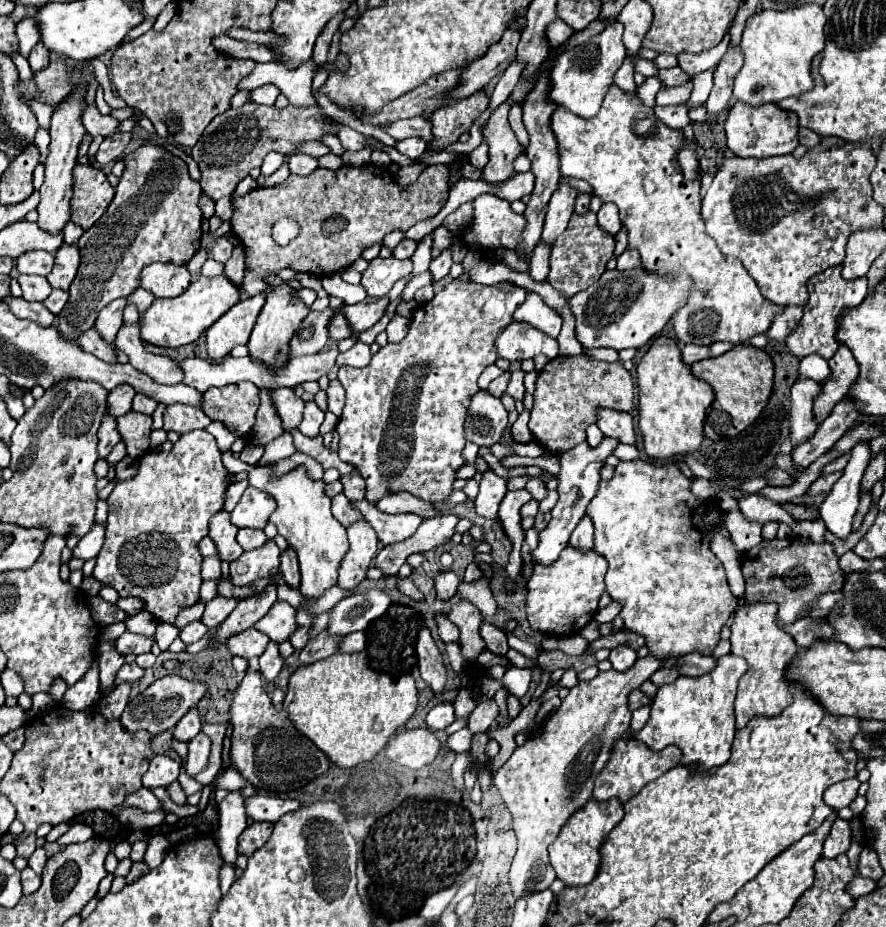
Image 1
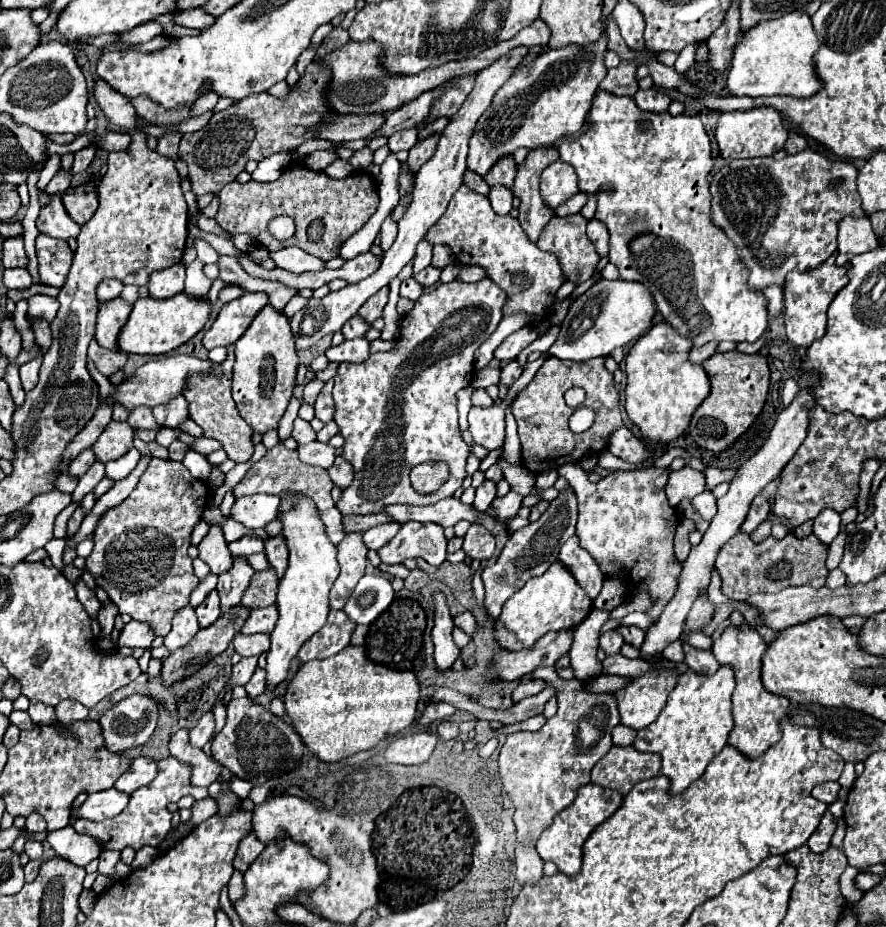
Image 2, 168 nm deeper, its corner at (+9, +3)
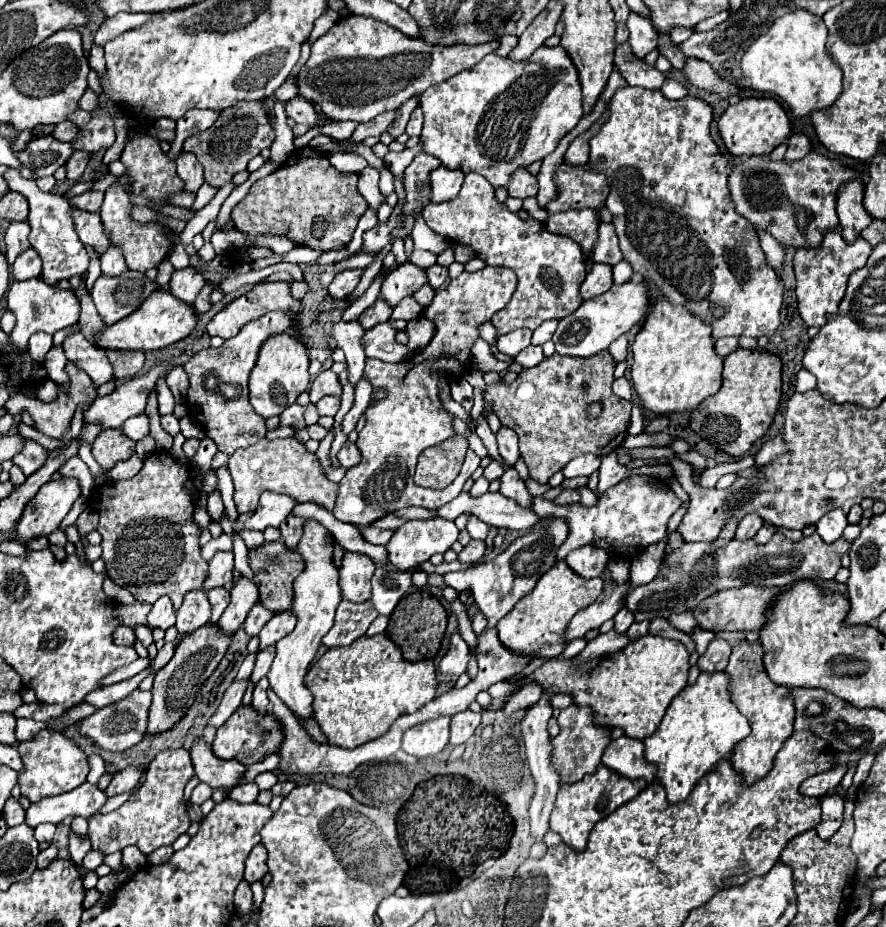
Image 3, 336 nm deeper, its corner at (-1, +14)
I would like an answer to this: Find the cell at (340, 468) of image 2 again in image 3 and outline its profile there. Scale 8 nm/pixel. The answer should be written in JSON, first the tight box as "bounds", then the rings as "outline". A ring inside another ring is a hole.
{"bounds":[338,442,362,470],"outline":[[[346,442],[346,446],[338,452],[338,460],[340,460],[342,468],[344,468],[344,470],[348,470],[348,468],[354,468],[356,464],[360,464],[362,456],[360,456],[360,450],[356,448],[356,444]]]}

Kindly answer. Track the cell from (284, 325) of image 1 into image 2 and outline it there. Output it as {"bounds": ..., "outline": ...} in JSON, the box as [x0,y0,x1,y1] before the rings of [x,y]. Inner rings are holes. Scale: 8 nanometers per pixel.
{"bounds":[232,305,298,433],"outline":[[[272,305],[260,311],[252,325],[246,329],[246,333],[236,341],[236,363],[234,363],[234,379],[232,379],[232,397],[240,411],[240,417],[254,429],[254,433],[266,433],[268,429],[276,429],[280,417],[284,415],[292,393],[294,393],[294,381],[296,381],[296,369],[298,369],[298,355],[294,347],[294,337],[290,331],[290,321],[280,311],[276,311]]]}

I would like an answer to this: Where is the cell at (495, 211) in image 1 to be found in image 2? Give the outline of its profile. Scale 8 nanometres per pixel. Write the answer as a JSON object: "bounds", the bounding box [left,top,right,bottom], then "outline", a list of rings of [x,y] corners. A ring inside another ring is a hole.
{"bounds":[426,185,566,319],"outline":[[[462,185],[452,197],[446,213],[426,231],[428,243],[444,243],[452,249],[454,257],[462,265],[478,265],[486,271],[498,287],[508,293],[502,307],[502,315],[526,313],[534,319],[546,319],[556,303],[556,291],[566,281],[558,259],[550,251],[542,251],[522,231],[518,219],[510,215],[496,215],[488,197],[482,197]]]}

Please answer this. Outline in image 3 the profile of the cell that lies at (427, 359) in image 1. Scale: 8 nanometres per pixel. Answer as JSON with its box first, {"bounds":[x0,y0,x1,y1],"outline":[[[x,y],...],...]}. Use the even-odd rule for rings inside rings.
{"bounds":[334,266,516,526],"outline":[[[486,266],[484,270],[472,274],[462,272],[444,288],[436,290],[432,304],[424,308],[424,318],[430,320],[436,330],[430,344],[422,352],[394,364],[366,358],[364,378],[372,384],[374,390],[382,388],[386,396],[382,400],[370,402],[364,412],[366,424],[358,432],[356,440],[356,446],[362,452],[362,462],[356,468],[346,470],[346,476],[340,480],[340,492],[334,508],[334,516],[338,520],[356,526],[368,526],[372,520],[392,514],[404,506],[422,506],[436,510],[462,492],[466,480],[480,466],[480,458],[474,454],[474,450],[466,452],[460,474],[450,486],[446,486],[446,490],[440,492],[424,490],[414,484],[416,458],[424,448],[436,446],[456,436],[456,416],[444,408],[444,402],[440,398],[440,380],[462,376],[470,370],[470,350],[480,338],[480,324],[490,322],[492,316],[510,302],[514,288],[516,274],[508,268]]]}

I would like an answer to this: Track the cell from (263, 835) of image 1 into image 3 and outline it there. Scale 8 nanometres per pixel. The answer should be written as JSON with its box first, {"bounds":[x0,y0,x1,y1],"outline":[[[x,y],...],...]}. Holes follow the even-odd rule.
{"bounds":[244,844,268,882],"outline":[[[256,844],[246,860],[246,870],[244,870],[244,880],[246,882],[256,882],[262,880],[262,876],[268,872],[266,868],[266,860],[268,860],[268,852],[264,848],[264,844]]]}

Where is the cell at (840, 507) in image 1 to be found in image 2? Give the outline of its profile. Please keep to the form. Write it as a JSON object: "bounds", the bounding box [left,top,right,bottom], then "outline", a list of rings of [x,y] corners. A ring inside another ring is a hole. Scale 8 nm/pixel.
{"bounds":[812,509,840,545],"outline":[[[822,509],[820,515],[814,519],[812,533],[818,537],[818,541],[830,545],[840,533],[840,515],[834,509]]]}

